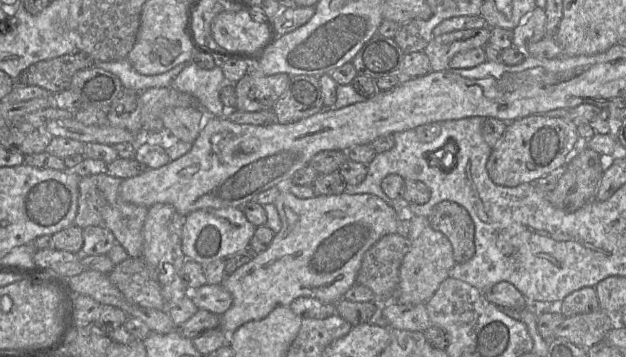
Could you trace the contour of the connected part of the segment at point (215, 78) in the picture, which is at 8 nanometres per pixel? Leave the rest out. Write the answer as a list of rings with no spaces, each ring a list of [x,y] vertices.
[[[189,63],[172,81],[171,87],[196,98],[207,116],[226,117],[228,110],[220,100],[219,92],[226,83],[222,68],[202,69]]]

